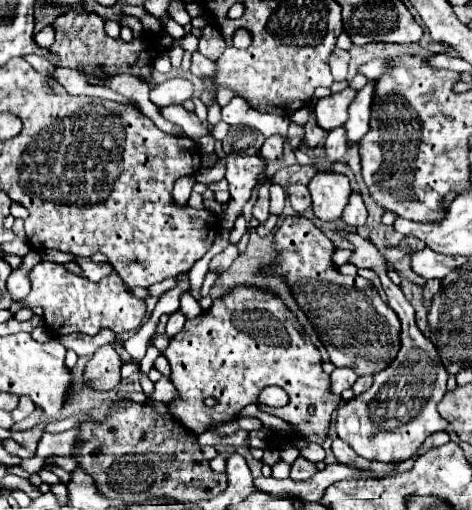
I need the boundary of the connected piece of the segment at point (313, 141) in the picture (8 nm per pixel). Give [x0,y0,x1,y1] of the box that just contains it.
[303,106,327,148]

